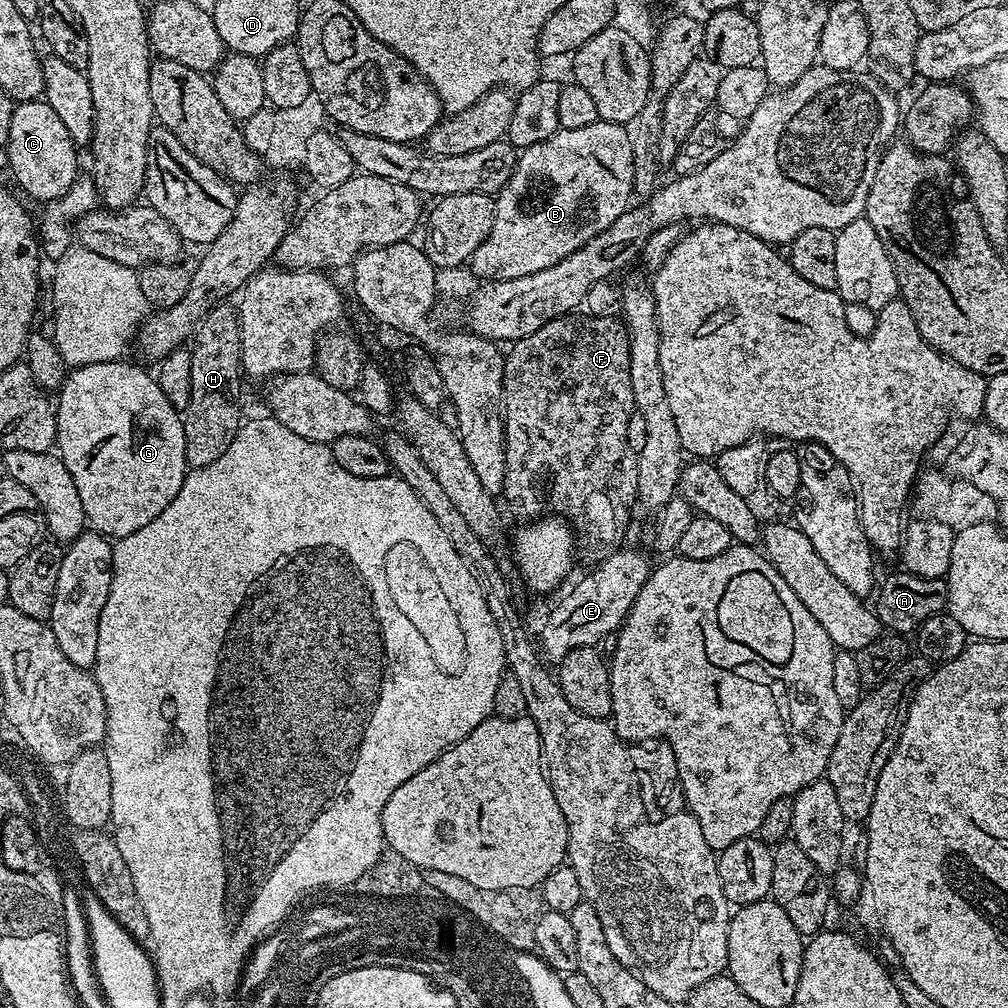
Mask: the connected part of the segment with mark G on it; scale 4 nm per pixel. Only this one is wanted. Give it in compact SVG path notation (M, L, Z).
M121 358L119 360L111 360L110 362L94 362L87 364L81 368L71 369L64 377L64 383L58 389L58 396L60 396L60 404L55 405L56 410L56 443L55 447L58 449L58 455L61 462L66 466L66 470L70 470L70 478L74 478L74 486L78 486L78 498L82 498L82 510L84 511L84 519L95 531L99 532L105 538L119 538L126 534L134 534L134 530L142 530L142 526L146 526L146 522L154 522L154 518L158 518L158 514L162 514L162 510L166 510L166 506L170 506L170 502L174 502L174 494L178 494L178 490L182 490L182 482L184 476L190 471L188 463L186 462L186 434L184 433L184 418L175 406L170 402L170 398L166 398L166 394L162 394L162 386L159 379L155 375L152 376L144 368L139 368L136 364L127 364L127 359Z

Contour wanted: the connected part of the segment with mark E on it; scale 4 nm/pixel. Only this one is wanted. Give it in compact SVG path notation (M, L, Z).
M623 548L609 551L603 557L605 560L593 572L586 573L549 614L539 640L543 655L549 661L552 659L552 662L558 662L566 658L570 650L599 645L599 640L606 639L608 635L609 639L624 623L628 611L634 606L642 586L648 580L650 563L646 553L636 548Z

